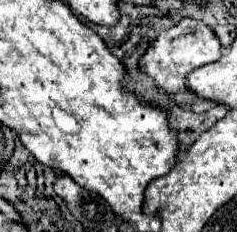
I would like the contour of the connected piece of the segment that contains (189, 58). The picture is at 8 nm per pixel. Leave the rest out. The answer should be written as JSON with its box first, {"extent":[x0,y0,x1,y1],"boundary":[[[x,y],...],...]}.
{"extent":[138,19,221,113],"boundary":[[[181,19],[175,29],[159,33],[159,37],[151,41],[151,45],[147,47],[145,55],[138,61],[138,65],[145,75],[155,80],[159,89],[163,89],[175,97],[175,103],[181,109],[193,111],[193,113],[205,113],[211,107],[215,107],[215,103],[199,99],[195,93],[187,91],[187,75],[205,63],[217,61],[217,57],[221,57],[221,43],[219,43],[217,35],[209,27],[205,27],[205,23],[201,23],[201,21]]]}

